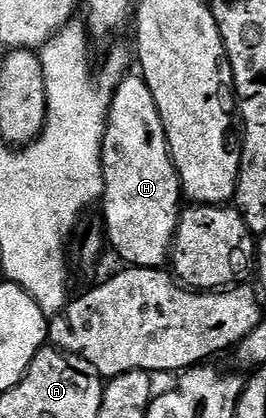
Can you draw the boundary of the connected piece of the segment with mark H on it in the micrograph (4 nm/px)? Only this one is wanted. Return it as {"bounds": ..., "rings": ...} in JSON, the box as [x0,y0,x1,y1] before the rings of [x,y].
{"bounds":[101,74,183,268],"rings":[[[140,74],[126,75],[113,95],[101,146],[101,168],[105,182],[104,234],[108,246],[110,243],[117,250],[122,264],[164,268],[177,237],[183,192],[155,97],[151,97],[151,89]]]}

